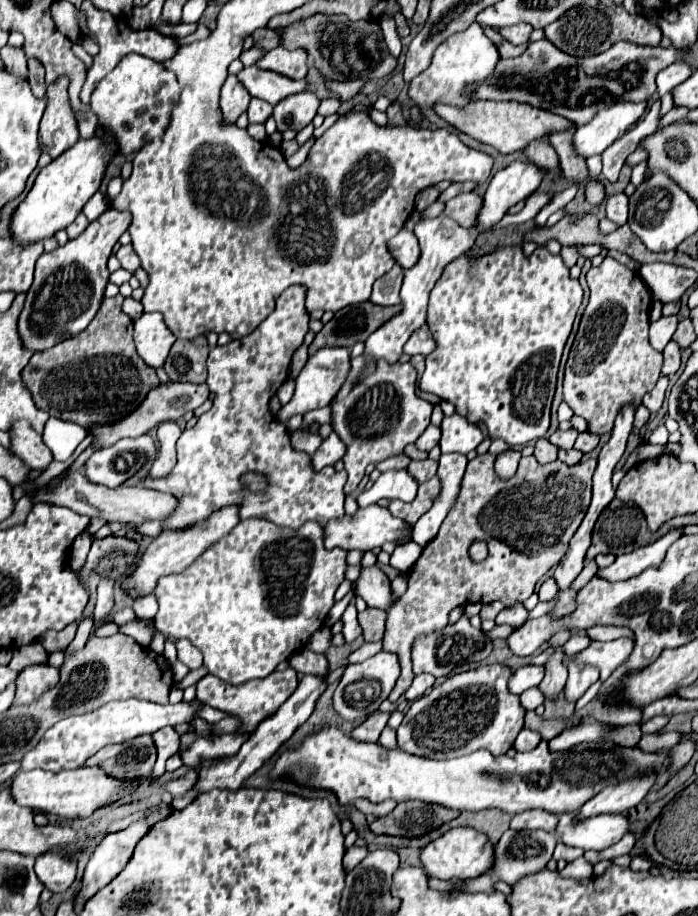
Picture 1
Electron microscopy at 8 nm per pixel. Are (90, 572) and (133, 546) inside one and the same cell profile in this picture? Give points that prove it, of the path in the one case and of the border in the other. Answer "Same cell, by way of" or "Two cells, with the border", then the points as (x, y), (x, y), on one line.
Same cell, by way of (93, 556)

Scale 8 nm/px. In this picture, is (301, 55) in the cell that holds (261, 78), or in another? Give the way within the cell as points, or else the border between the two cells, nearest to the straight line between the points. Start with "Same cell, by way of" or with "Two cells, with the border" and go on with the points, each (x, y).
Two cells, with the border (256, 64), (261, 69), (270, 69), (287, 77), (297, 78), (298, 80), (305, 78)

